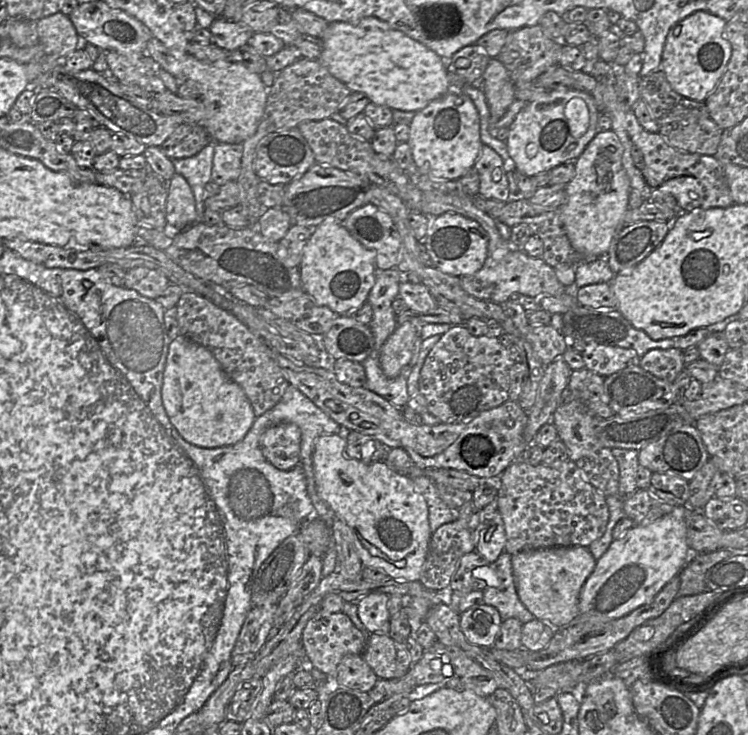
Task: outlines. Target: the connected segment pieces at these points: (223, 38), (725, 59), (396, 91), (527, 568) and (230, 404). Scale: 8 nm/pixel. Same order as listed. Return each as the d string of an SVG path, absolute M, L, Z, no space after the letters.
M215 17L209 27L212 43L226 51L236 50L248 43L253 31L243 22L231 22Z
M697 11L670 30L662 53L661 70L672 89L682 97L705 102L723 76L731 57L725 37L726 21L705 11Z
M368 17L358 22L329 22L321 37L322 51L319 61L351 92L365 94L369 101L390 109L417 112L431 101L446 94L450 87L447 60L403 32L391 28L386 22Z
M588 547L525 550L512 555L511 560L518 597L536 619L560 629L578 616L580 592L597 562Z
M179 335L170 342L161 389L165 411L179 434L190 444L202 448L230 446L241 441L251 429L255 414L242 388L222 369L204 346Z

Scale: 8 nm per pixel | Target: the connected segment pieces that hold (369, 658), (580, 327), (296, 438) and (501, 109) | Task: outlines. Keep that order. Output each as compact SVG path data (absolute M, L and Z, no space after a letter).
M372 633L362 656L379 679L399 678L407 672L396 663L397 651L401 649L405 649L405 642L396 643L388 635Z
M577 305L562 314L559 331L569 342L582 341L585 344L598 344L633 349L641 358L652 349L669 349L675 347L672 338L653 340L643 330L636 329L616 308L593 308Z
M289 422L268 427L260 438L260 448L266 460L283 471L300 464L300 444L300 428Z
M491 58L483 75L482 90L489 108L489 124L496 123L515 100L514 83L507 69L497 59Z

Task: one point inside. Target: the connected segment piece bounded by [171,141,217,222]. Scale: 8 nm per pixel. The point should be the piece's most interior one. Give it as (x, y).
(197, 169)

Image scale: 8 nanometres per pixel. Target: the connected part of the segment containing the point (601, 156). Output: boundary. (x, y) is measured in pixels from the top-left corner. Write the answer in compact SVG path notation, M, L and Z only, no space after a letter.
M610 129L599 131L575 161L575 176L565 186L565 198L559 206L562 226L580 261L606 256L614 236L624 227L631 188L622 165L622 146Z

